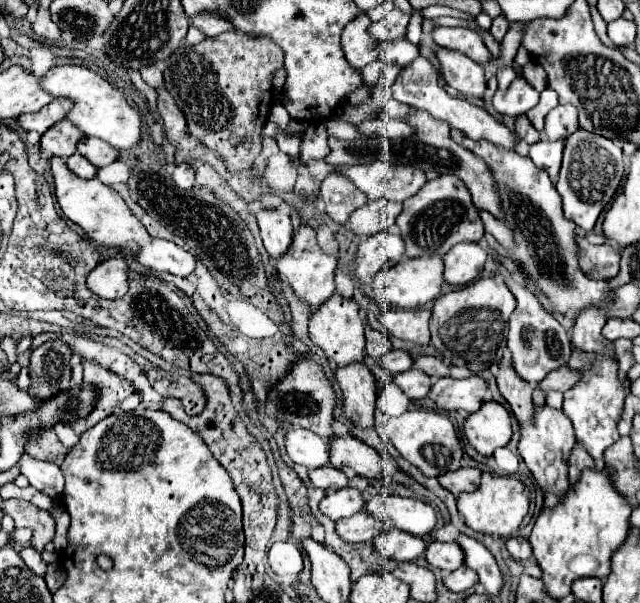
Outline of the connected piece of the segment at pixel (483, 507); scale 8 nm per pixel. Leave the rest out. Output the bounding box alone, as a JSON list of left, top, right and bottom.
[458,473,528,537]

